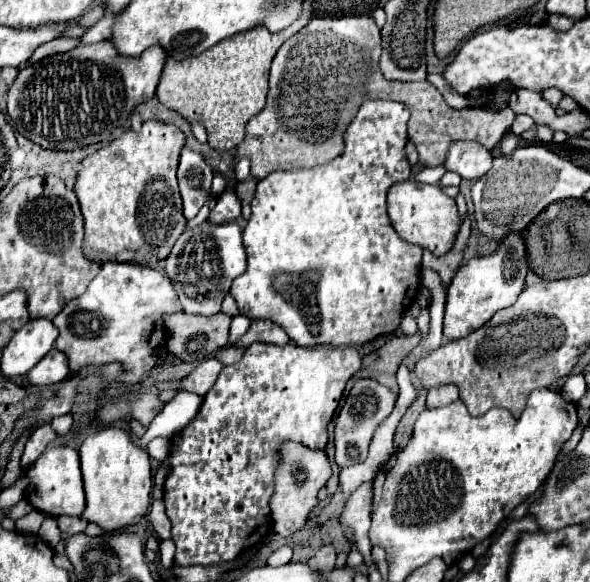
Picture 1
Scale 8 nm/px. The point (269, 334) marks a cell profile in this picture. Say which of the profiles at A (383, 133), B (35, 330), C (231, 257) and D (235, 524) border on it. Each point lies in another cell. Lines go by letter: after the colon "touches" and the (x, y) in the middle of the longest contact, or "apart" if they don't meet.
A: touches (275, 323)
B: apart
C: apart
D: touches (268, 343)

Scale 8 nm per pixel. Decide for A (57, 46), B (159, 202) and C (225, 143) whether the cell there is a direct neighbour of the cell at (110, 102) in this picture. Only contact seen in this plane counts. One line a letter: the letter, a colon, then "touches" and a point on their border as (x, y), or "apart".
A: touches (54, 54)
B: touches (119, 133)
C: touches (160, 76)

